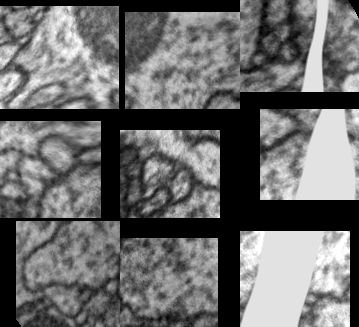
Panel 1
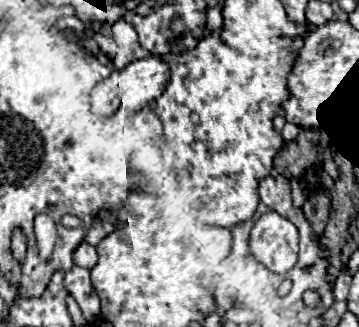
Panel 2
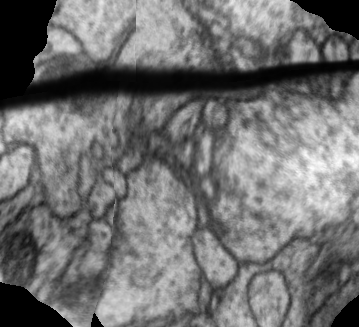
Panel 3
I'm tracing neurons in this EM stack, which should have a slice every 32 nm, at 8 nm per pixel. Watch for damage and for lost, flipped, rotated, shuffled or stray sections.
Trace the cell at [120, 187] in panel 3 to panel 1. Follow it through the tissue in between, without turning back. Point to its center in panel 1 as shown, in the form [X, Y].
[58, 154]

